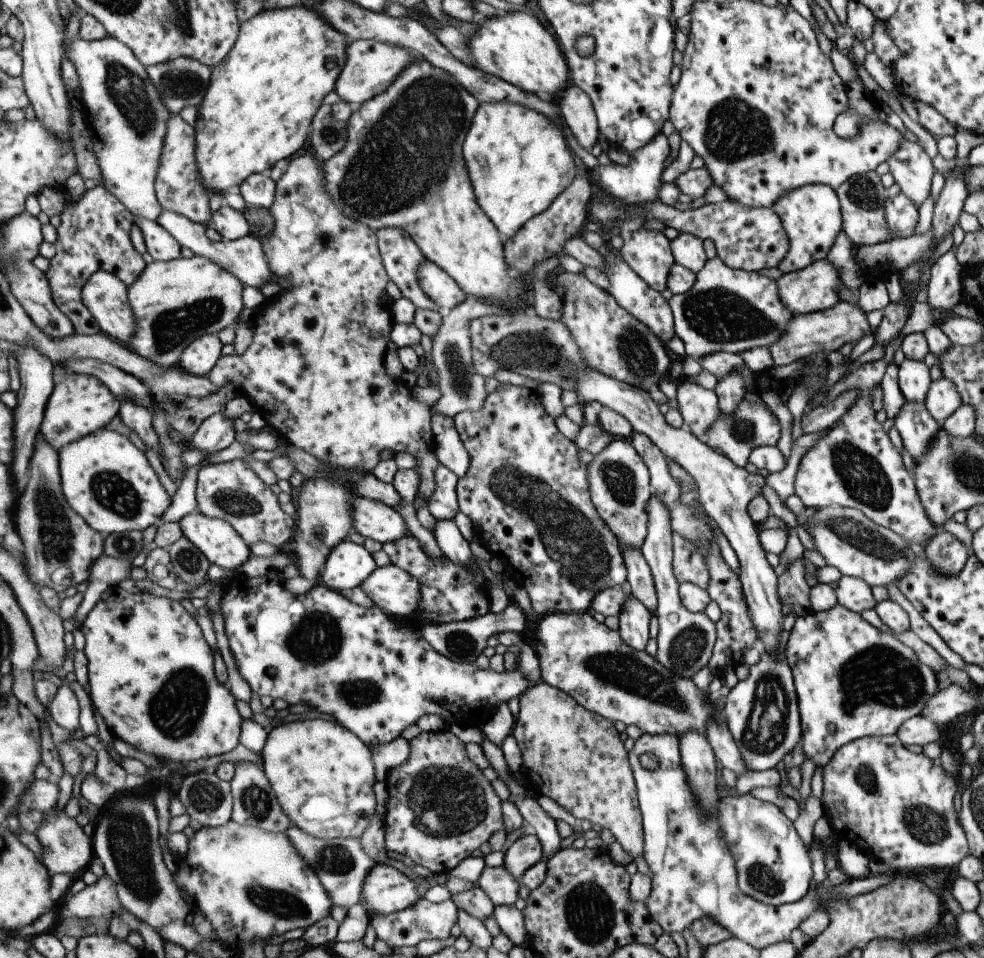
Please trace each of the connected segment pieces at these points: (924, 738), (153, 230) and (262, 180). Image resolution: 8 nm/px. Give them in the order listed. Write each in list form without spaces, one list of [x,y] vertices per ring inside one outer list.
[[[921,715],[904,720],[893,735],[905,746],[919,744],[922,747],[927,743],[938,742],[941,738],[940,728],[929,718]]]
[[[143,217],[136,218],[135,223],[141,227],[148,252],[155,261],[172,261],[181,256],[182,244],[164,226]]]
[[[269,172],[255,173],[240,186],[242,198],[249,207],[270,209],[276,199],[278,181]]]

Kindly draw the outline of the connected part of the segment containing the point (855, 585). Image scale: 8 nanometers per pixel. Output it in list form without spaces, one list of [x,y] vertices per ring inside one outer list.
[[[841,575],[834,591],[836,604],[858,615],[861,610],[871,610],[876,603],[871,595],[870,586],[857,577]]]

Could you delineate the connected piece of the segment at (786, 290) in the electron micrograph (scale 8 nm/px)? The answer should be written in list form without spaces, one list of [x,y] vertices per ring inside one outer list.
[[[827,259],[808,264],[801,270],[783,273],[777,279],[779,300],[794,315],[804,315],[831,308],[842,284],[839,272]]]

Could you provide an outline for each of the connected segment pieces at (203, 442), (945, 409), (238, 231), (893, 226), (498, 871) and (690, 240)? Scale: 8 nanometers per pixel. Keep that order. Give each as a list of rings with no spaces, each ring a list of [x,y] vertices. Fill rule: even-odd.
[[[222,412],[210,416],[202,427],[192,436],[192,448],[213,454],[228,449],[235,440],[235,422],[227,418]]]
[[[943,376],[936,381],[930,382],[925,400],[922,403],[931,418],[939,426],[962,404],[959,393],[955,390],[953,383]]]
[[[226,204],[214,212],[211,227],[221,233],[225,241],[236,241],[252,234],[251,225],[244,212]]]
[[[899,192],[894,198],[888,198],[886,201],[884,219],[888,231],[892,232],[892,239],[910,236],[918,219],[918,208],[903,193]]]
[[[503,865],[486,866],[477,884],[489,895],[495,908],[513,905],[519,898],[521,881],[518,881]]]
[[[679,233],[669,241],[669,244],[675,263],[684,266],[693,274],[697,274],[697,271],[701,270],[706,258],[699,239],[690,234]]]

